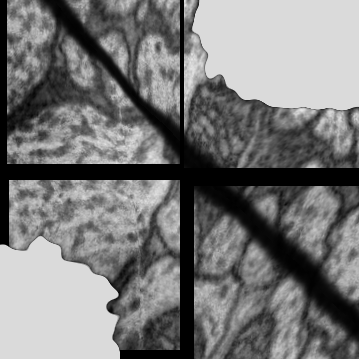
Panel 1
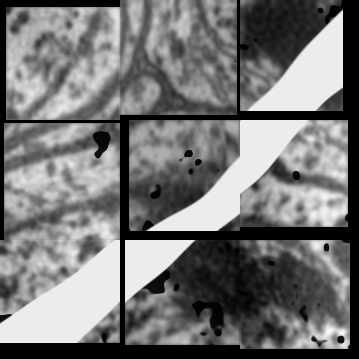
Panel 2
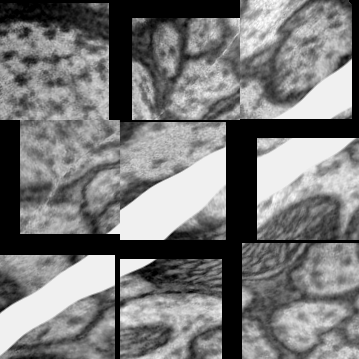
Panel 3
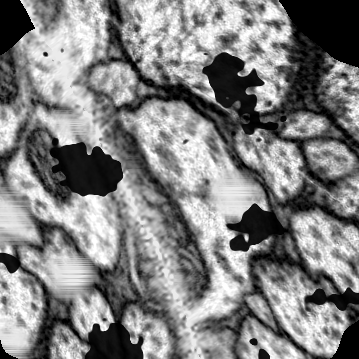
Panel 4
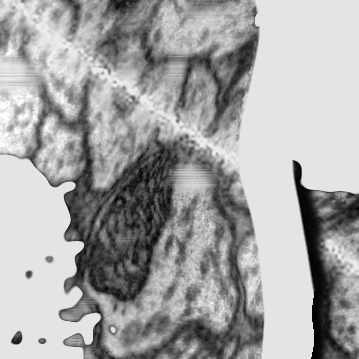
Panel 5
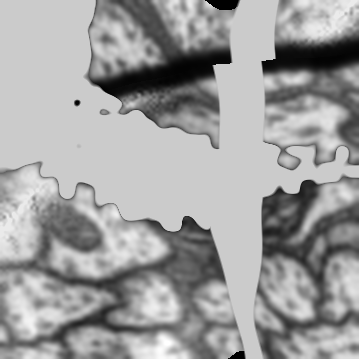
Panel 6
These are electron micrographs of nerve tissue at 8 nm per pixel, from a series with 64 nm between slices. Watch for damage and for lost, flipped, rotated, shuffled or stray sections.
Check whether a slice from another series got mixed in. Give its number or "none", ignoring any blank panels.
2

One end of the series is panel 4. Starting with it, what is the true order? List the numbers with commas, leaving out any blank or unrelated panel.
4, 3, 6, 5, 1

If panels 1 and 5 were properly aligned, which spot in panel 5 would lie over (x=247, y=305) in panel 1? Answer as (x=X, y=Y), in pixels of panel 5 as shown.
(x=138, y=29)

